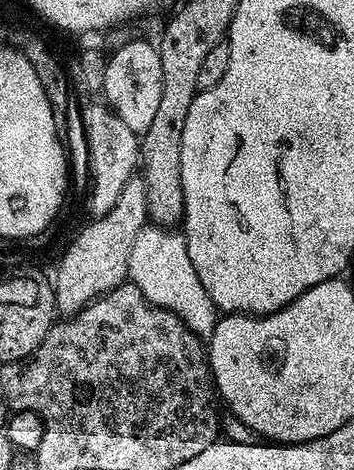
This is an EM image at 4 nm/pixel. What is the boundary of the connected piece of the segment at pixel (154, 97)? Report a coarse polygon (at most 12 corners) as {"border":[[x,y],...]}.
{"border":[[134,40],[107,58],[102,97],[134,134],[161,100],[158,45]]}

